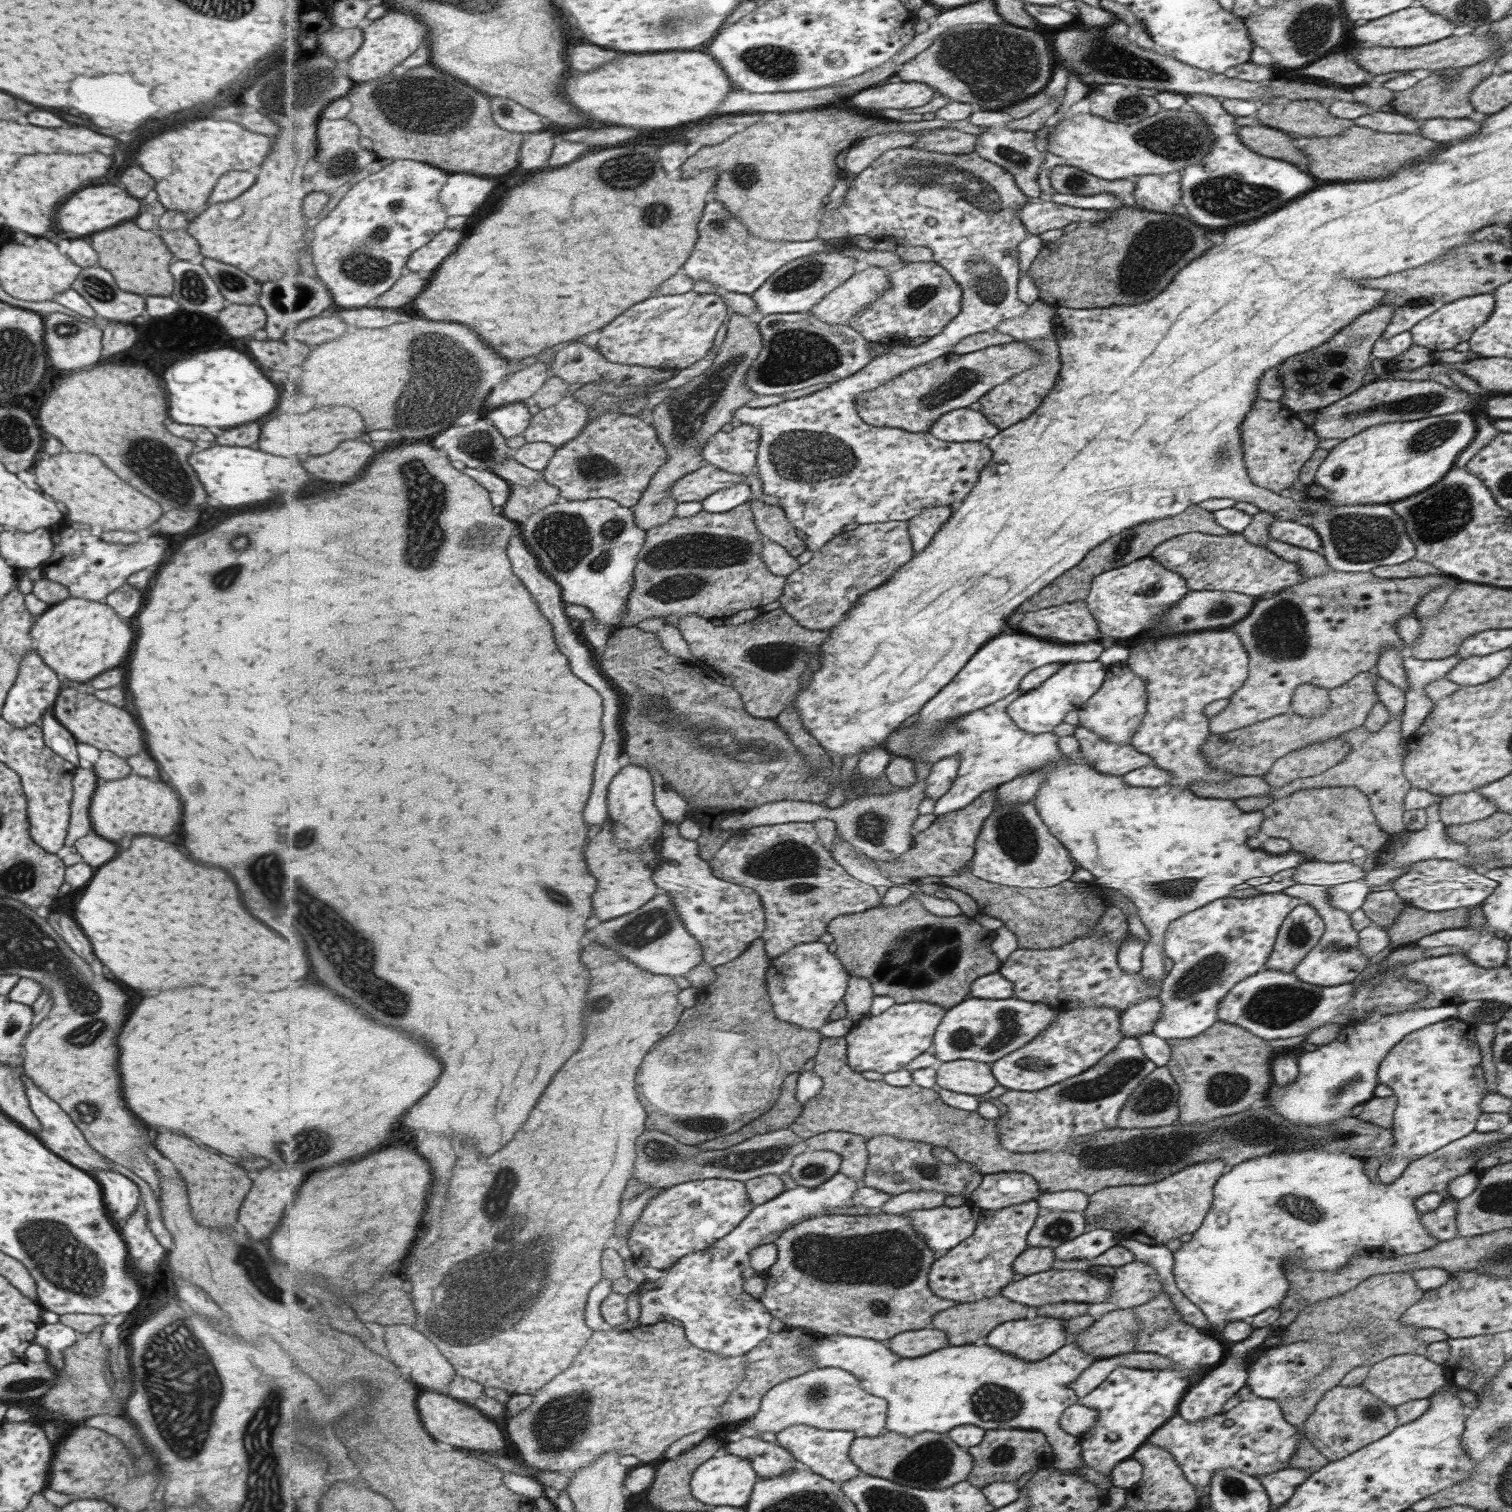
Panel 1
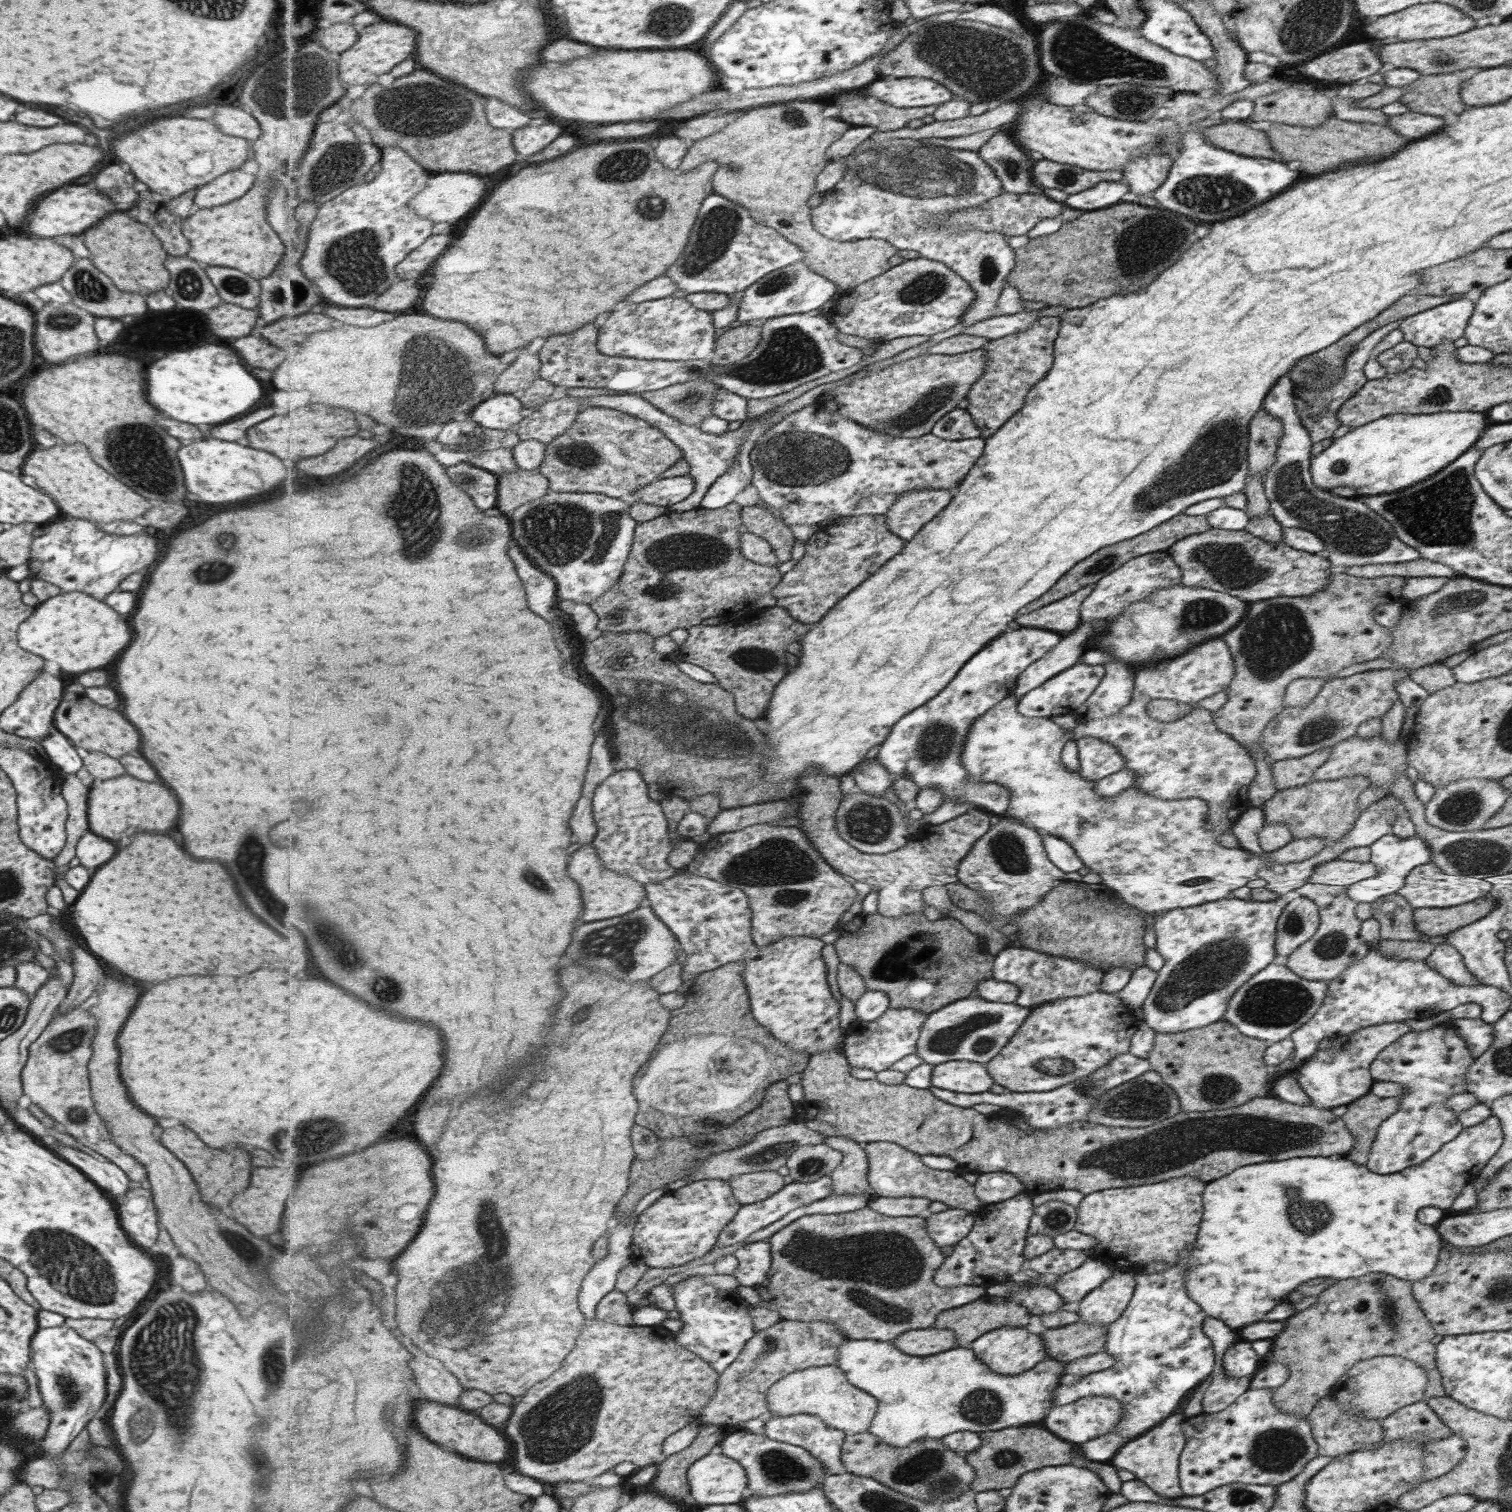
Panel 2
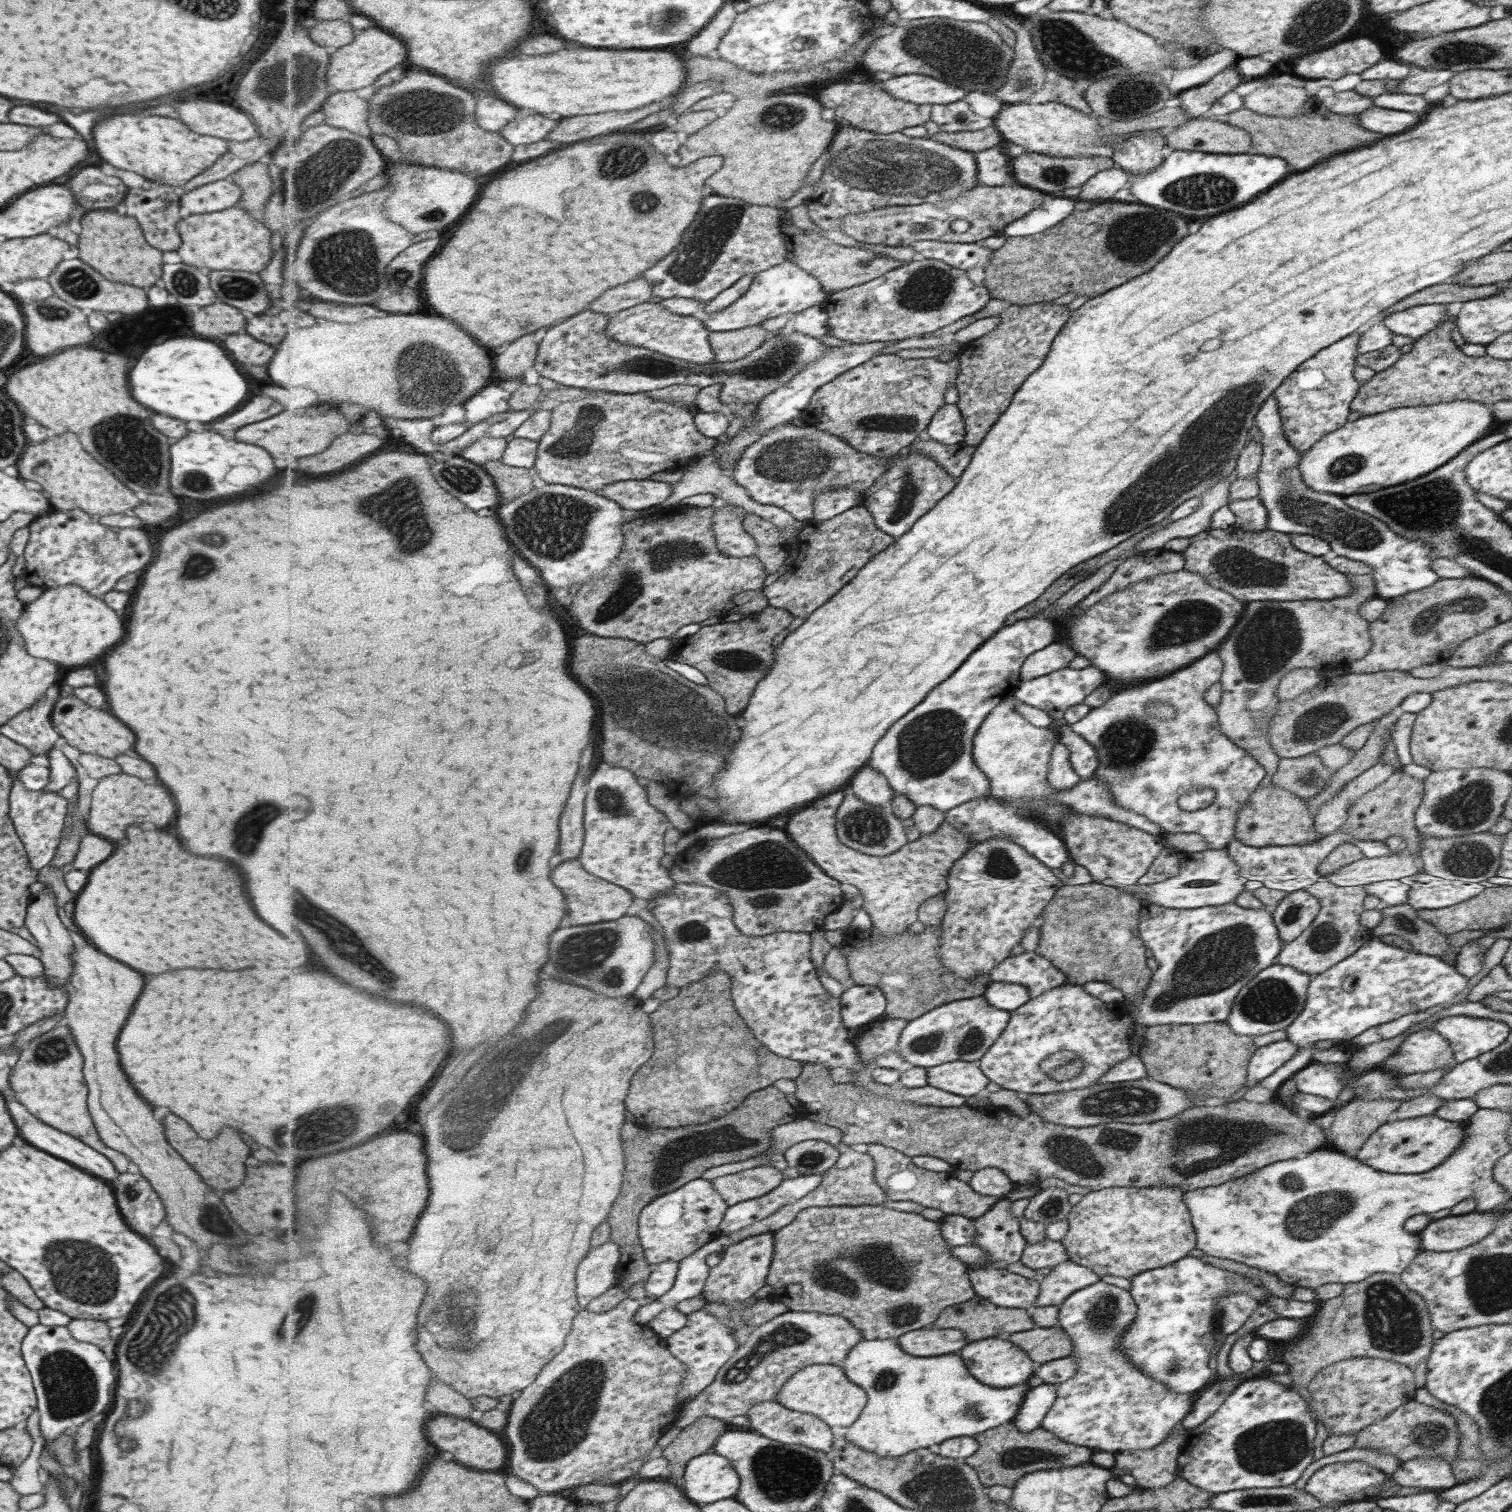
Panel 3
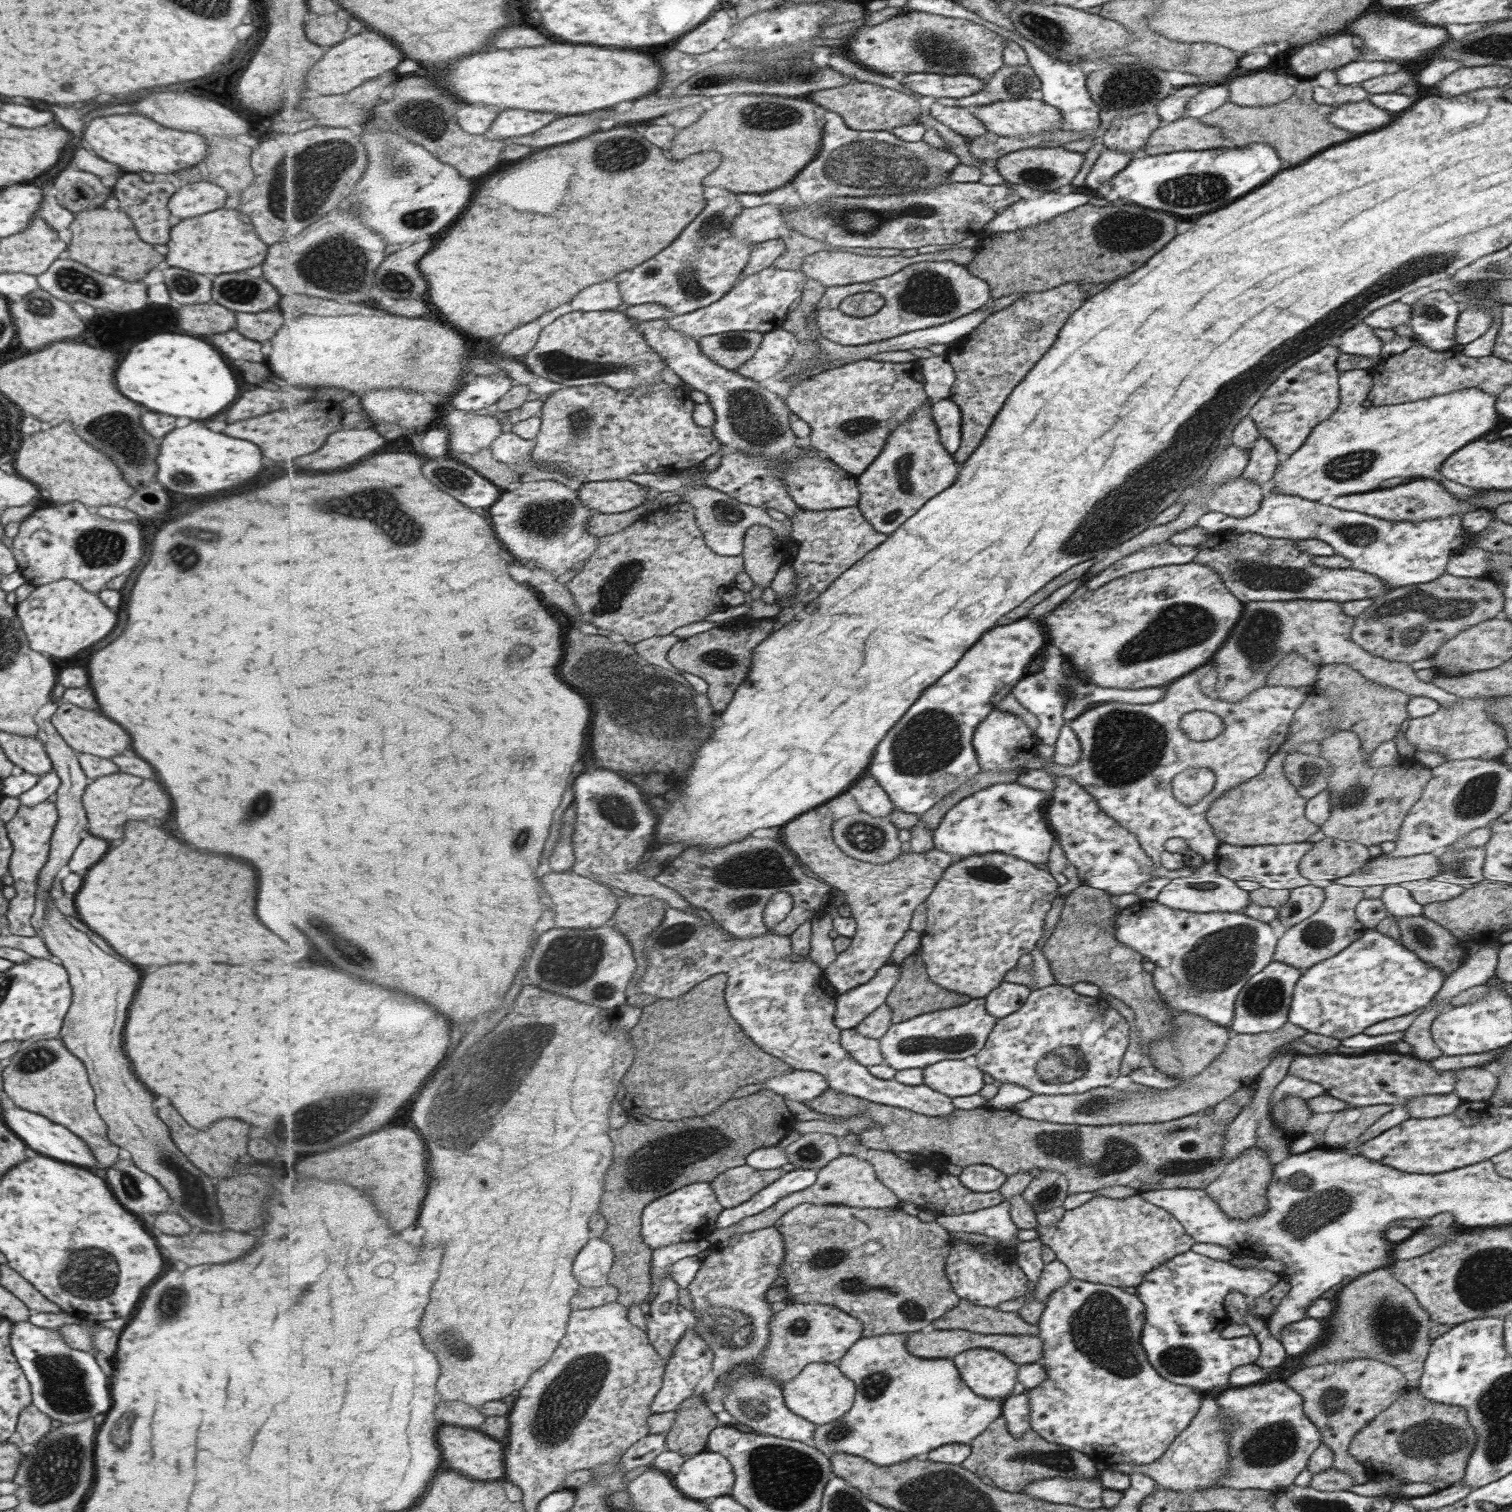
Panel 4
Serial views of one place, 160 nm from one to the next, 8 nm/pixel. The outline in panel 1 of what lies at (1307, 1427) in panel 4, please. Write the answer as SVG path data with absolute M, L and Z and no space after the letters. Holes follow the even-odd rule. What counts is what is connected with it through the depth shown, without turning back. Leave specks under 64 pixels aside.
M1261 1397L1239 1401L1227 1412L1199 1422L1187 1422L1179 1415L1173 1416L1160 1427L1161 1432L1153 1436L1153 1444L1172 1453L1197 1494L1207 1491L1213 1472L1219 1469L1234 1468L1255 1478L1287 1470L1304 1437L1301 1426L1295 1426L1285 1418L1278 1401ZM1225 1420L1231 1420L1231 1426L1223 1426Z

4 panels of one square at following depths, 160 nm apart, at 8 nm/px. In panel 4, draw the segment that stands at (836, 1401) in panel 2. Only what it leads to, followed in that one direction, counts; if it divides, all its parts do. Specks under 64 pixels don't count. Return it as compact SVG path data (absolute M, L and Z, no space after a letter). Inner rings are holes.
M811 1363L783 1386L785 1402L799 1416L823 1426L844 1418L855 1404L857 1386L836 1363Z

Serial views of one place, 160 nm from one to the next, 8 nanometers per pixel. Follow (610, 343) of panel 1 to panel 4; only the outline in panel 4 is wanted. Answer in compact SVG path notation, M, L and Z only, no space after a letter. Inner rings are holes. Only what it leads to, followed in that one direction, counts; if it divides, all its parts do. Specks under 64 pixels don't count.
M653 319L648 321L637 321L636 326L646 338L647 344L654 348L667 362L684 384L690 385L694 390L703 392L707 397L707 403L715 409L716 423L712 428L727 452L737 450L753 455L761 455L768 459L783 459L786 466L786 474L783 478L790 486L790 495L801 505L801 508L817 511L836 511L838 508L857 507L860 503L859 477L842 469L837 463L819 452L817 449L809 449L807 452L801 447L804 443L792 430L791 410L787 407L786 401L767 390L761 388L756 380L741 376L740 372L724 368L711 360L703 351L700 339L693 338L683 331L671 328L668 320Z

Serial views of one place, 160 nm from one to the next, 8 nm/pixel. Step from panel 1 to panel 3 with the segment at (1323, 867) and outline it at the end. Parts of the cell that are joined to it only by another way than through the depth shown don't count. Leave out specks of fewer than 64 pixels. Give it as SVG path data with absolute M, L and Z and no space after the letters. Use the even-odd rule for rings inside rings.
M1391 854L1375 858L1362 857L1351 864L1337 868L1331 874L1326 874L1323 879L1342 887L1363 886L1384 880L1402 879L1423 871L1423 868L1415 865L1413 858L1416 857L1417 854L1411 856Z

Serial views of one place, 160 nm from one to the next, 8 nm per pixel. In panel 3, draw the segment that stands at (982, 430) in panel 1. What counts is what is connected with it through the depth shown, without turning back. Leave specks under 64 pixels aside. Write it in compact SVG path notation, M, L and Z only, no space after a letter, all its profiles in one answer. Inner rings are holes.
M946 404L927 428L927 436L943 444L961 443L964 440L964 417L960 409Z

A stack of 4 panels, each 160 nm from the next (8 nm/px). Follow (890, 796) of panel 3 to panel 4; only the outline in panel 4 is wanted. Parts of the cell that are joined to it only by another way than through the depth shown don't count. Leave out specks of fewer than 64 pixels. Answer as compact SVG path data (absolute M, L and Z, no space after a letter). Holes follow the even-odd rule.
M869 773L859 778L849 791L853 794L860 810L873 816L887 818L896 808L889 793Z

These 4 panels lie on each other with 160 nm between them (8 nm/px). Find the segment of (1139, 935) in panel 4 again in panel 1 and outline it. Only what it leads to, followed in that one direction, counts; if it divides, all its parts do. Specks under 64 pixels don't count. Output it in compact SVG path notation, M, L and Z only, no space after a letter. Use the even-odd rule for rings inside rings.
M1281 891L1275 893L1261 893L1257 896L1247 898L1225 897L1223 899L1212 900L1211 903L1204 904L1203 907L1197 907L1191 912L1188 912L1187 915L1181 916L1180 919L1175 919L1172 923L1169 923L1164 934L1164 956L1169 958L1169 960L1172 960L1173 966L1165 973L1164 978L1160 983L1160 993L1157 996L1157 1000L1162 1002L1162 1009L1159 1018L1157 1018L1154 1027L1152 1028L1152 1033L1162 1039L1181 1039L1201 1034L1204 1030L1211 1027L1212 1024L1218 1020L1216 1010L1219 1002L1223 1000L1227 992L1239 983L1240 980L1247 979L1249 976L1253 976L1267 968L1267 960L1271 958L1272 946L1275 942L1280 924L1287 914L1300 903L1301 900L1297 897L1287 896L1284 893L1281 893Z

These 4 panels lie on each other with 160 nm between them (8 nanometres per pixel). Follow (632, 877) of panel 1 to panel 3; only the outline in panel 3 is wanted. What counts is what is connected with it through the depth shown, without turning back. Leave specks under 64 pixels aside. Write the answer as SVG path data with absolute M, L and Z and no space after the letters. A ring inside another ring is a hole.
M579 858L557 866L553 872L553 882L565 893L567 906L571 908L571 922L575 926L619 920L627 914L635 897L627 888L591 874Z

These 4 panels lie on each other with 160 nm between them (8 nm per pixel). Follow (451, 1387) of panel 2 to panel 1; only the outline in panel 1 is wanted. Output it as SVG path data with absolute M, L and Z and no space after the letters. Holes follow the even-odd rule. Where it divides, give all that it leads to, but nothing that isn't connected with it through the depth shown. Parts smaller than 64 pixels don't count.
M384 1324L383 1341L388 1351L388 1356L396 1366L410 1368L410 1379L417 1383L423 1392L435 1391L447 1394L451 1382L458 1376L452 1361L426 1334L415 1326L403 1324Z

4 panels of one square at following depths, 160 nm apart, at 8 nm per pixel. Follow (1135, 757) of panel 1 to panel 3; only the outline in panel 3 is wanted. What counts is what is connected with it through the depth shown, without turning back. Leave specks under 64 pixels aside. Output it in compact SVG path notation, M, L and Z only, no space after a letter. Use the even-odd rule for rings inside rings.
M1070 725L1055 727L1058 734L1058 742L1064 744L1071 753L1072 768L1082 779L1093 776L1098 765L1098 758L1095 748L1075 731L1071 730Z

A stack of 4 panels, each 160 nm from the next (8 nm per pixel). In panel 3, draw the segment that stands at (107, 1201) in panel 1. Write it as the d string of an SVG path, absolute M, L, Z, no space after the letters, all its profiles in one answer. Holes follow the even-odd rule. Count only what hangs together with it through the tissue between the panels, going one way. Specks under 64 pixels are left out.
M27 1122L23 1127L19 1127L17 1134L35 1148L51 1156L57 1156L81 1170L87 1170L93 1176L113 1181L118 1175L108 1158L95 1152L80 1140L55 1130L43 1122Z

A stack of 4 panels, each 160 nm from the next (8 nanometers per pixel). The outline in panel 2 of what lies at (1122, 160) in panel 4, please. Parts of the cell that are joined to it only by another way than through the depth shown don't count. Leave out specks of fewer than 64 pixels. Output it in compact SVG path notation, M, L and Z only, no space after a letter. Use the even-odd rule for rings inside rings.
M1104 180L1077 194L1068 194L1063 203L1083 211L1103 209L1121 202L1121 196L1127 191L1127 185L1122 181Z

